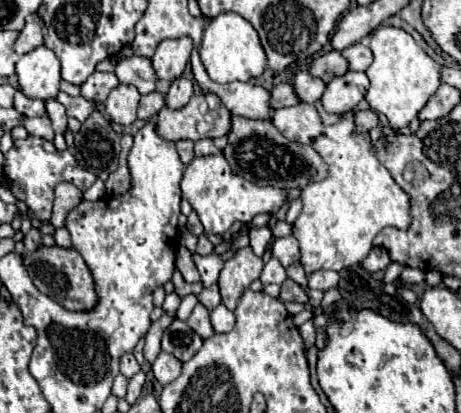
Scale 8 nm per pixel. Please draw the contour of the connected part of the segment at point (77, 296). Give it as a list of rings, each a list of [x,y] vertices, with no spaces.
[[[43,246],[33,254],[31,252],[25,254],[23,260],[25,260],[25,268],[33,284],[49,298],[55,298],[61,306],[65,306],[67,310],[75,310],[75,312],[85,312],[85,310],[95,308],[97,304],[95,282],[93,282],[91,270],[87,268],[85,260],[79,256],[77,250],[65,250],[59,246],[53,246],[53,248]]]

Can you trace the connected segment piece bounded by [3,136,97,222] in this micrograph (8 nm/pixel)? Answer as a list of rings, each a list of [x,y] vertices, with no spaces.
[[[29,136],[27,140],[15,140],[15,146],[5,154],[5,166],[3,174],[9,182],[9,188],[17,200],[23,200],[29,208],[29,212],[39,222],[49,222],[51,218],[51,206],[53,206],[53,188],[57,182],[67,180],[75,184],[79,190],[91,188],[91,184],[97,180],[97,176],[85,168],[81,168],[75,160],[75,156],[69,150],[57,150],[53,142]]]

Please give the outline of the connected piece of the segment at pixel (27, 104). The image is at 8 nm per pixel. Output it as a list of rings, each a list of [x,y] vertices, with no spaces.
[[[15,92],[15,108],[25,116],[43,116],[45,114],[45,102],[37,98],[29,98],[23,92]]]

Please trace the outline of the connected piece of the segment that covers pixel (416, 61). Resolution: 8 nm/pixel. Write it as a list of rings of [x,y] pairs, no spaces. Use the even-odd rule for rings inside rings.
[[[393,26],[377,28],[369,38],[369,48],[375,60],[365,72],[371,80],[365,100],[373,110],[385,114],[393,128],[405,128],[409,126],[411,120],[417,118],[417,114],[425,108],[429,98],[433,98],[435,92],[439,90],[441,66],[415,42],[411,34],[407,34],[401,28]]]

